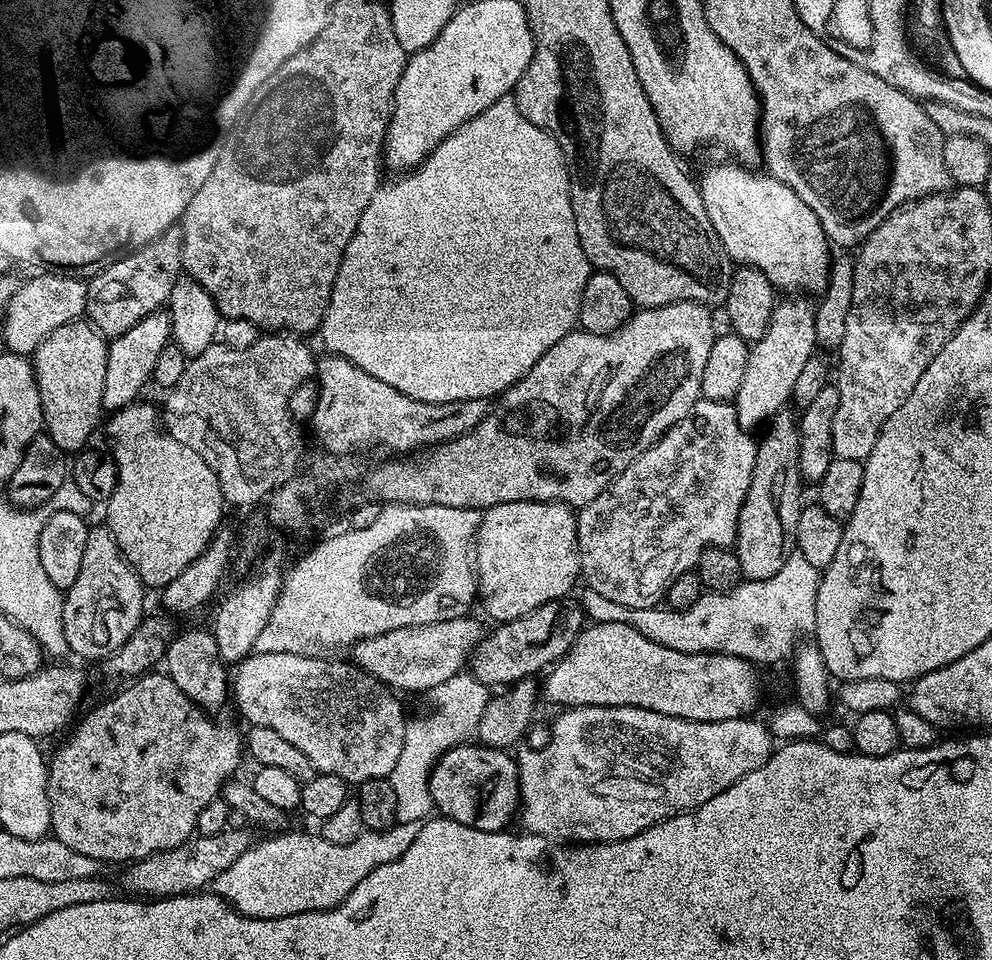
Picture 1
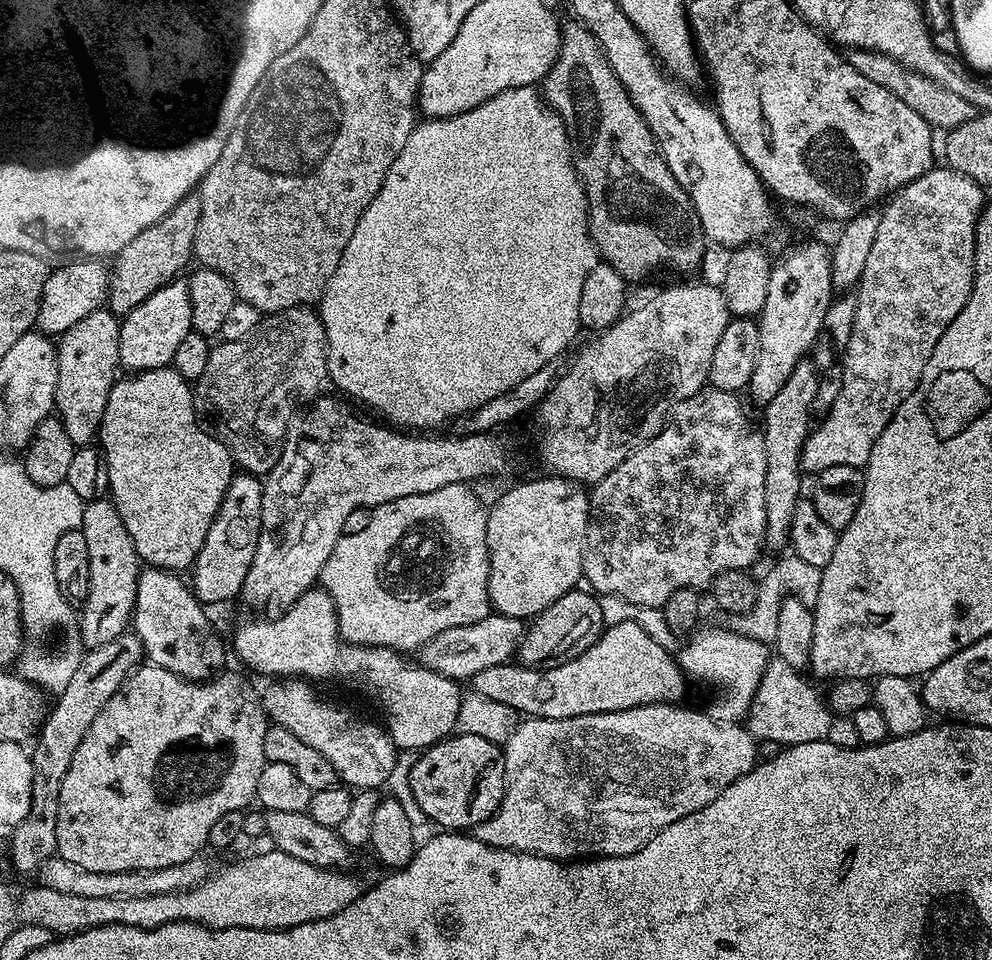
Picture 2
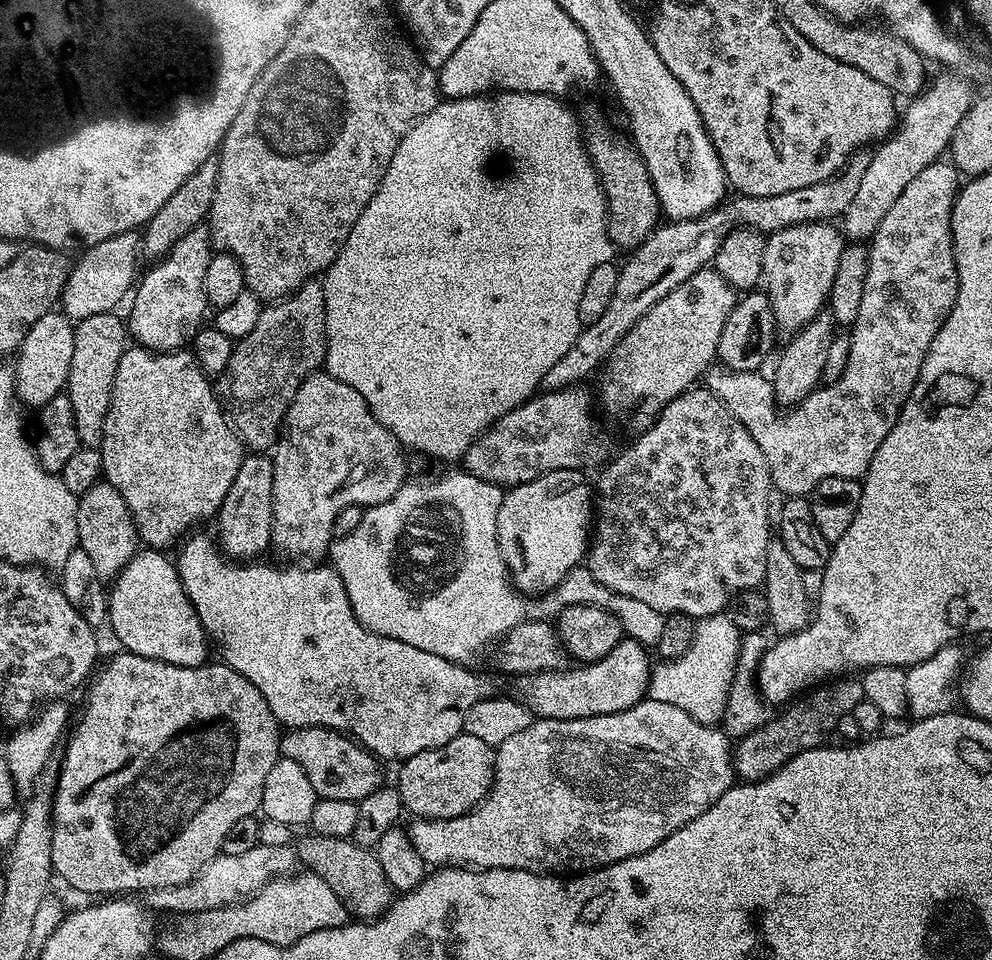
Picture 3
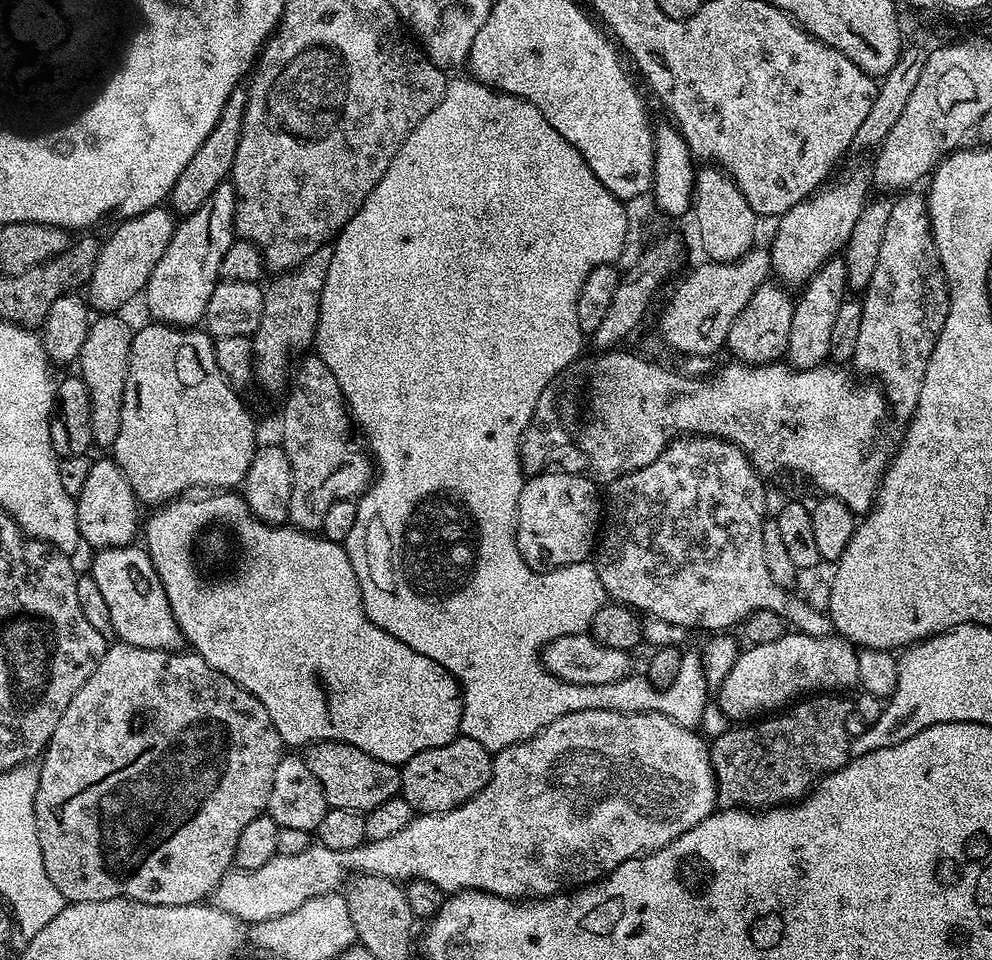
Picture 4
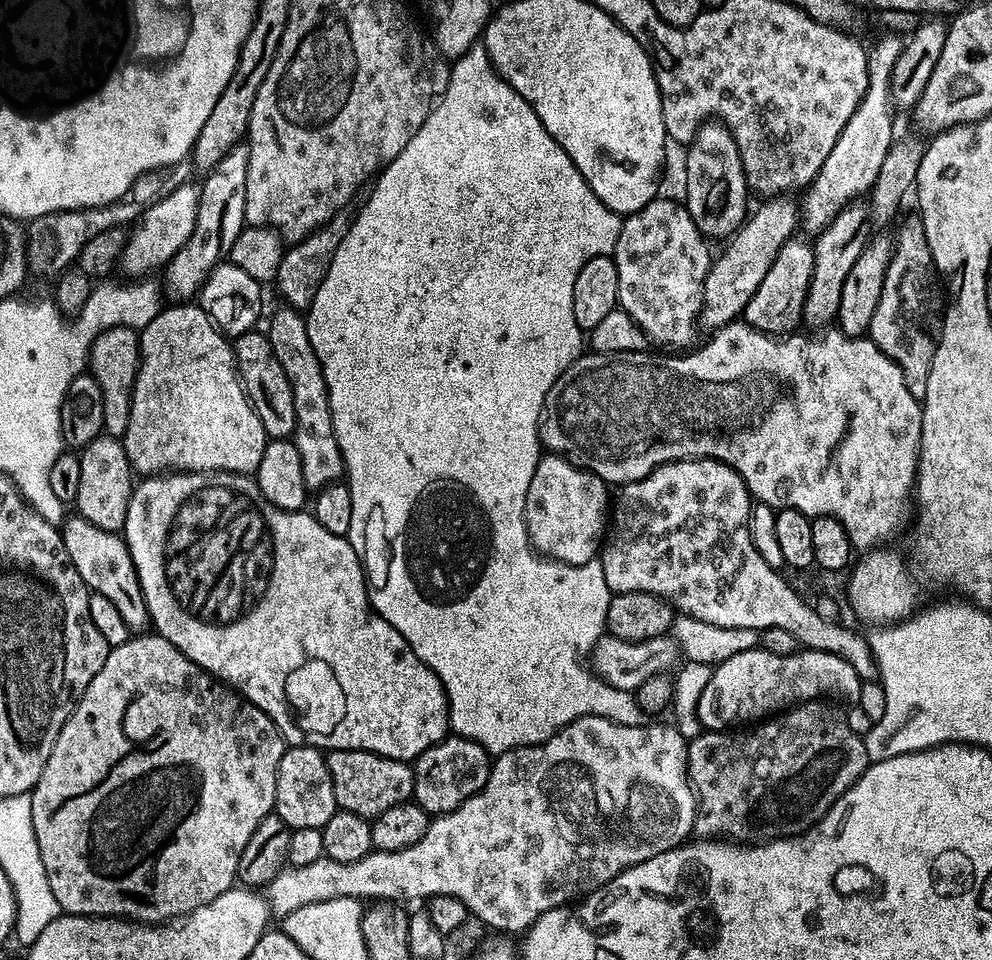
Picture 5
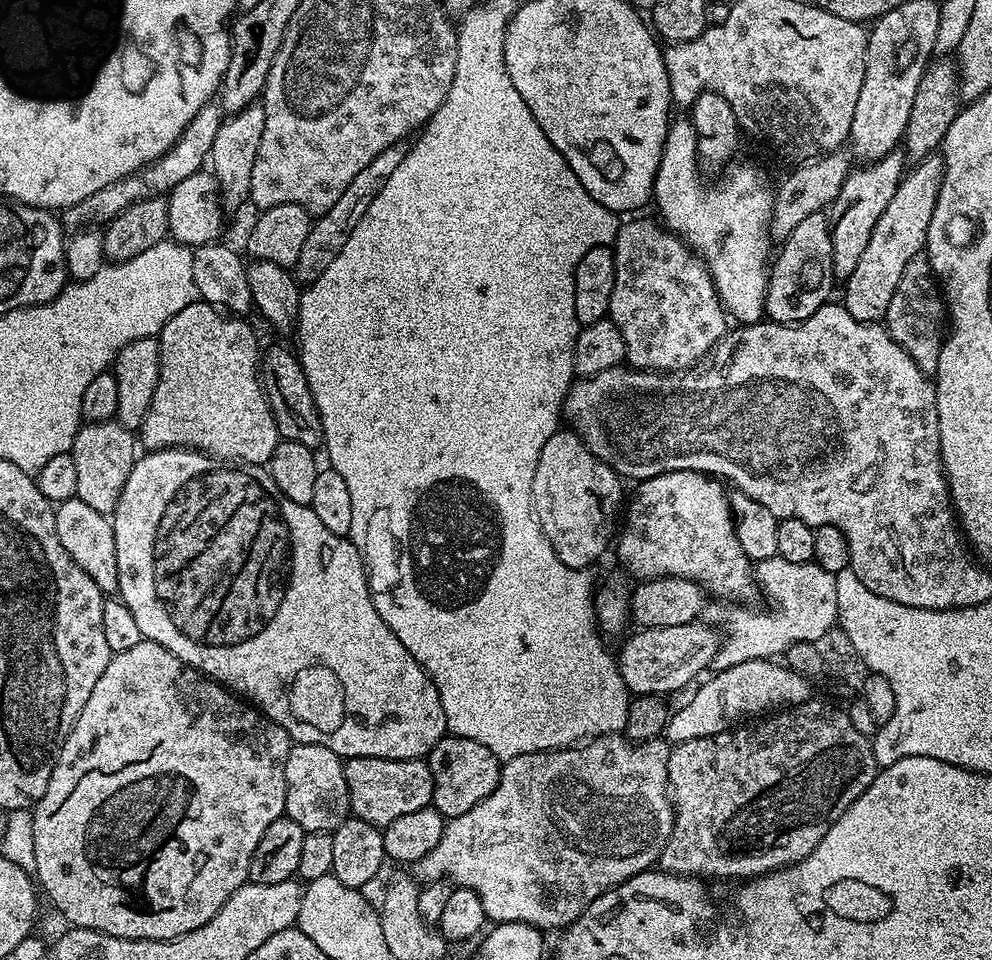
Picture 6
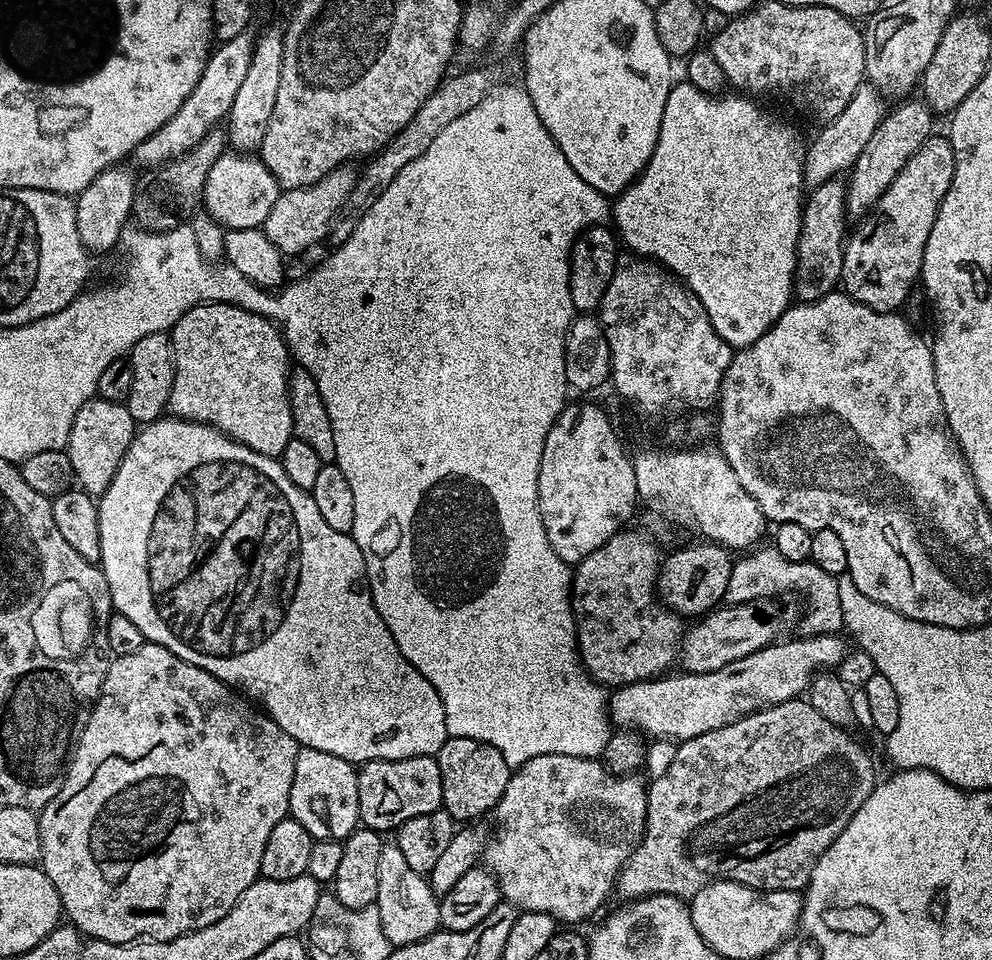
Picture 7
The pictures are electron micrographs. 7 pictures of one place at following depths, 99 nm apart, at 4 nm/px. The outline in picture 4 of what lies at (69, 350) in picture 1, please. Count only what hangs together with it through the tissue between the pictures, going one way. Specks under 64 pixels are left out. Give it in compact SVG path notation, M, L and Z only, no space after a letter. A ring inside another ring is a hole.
M120 314L97 315L88 328L86 342L82 342L78 357L78 374L86 382L90 398L90 422L86 428L87 431L92 431L93 442L104 450L111 449L122 422L122 394L126 386L133 331L133 325L128 325Z

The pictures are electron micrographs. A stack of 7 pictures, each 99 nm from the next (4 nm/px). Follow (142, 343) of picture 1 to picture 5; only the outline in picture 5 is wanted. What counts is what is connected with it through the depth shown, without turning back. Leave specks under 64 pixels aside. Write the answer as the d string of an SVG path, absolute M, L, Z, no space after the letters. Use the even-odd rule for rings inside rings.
M241 142L234 147L207 173L204 184L199 185L200 205L194 234L174 254L174 258L163 269L162 288L167 299L172 302L188 302L199 293L206 282L210 270L217 268L234 246L234 238L246 226L244 207L246 206L246 166L248 165L248 145Z

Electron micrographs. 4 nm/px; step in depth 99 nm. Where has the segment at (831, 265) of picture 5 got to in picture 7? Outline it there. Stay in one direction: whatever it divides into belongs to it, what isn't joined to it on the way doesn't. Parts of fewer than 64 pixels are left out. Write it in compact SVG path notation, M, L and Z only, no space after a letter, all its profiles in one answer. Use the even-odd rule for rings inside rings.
M908 98L897 103L900 105L893 112L891 109L881 119L870 142L866 142L862 154L858 154L846 180L848 186L846 212L849 217L863 218L867 216L878 202L878 198L882 198L882 194L886 194L886 190L890 186L890 182L894 182L898 170L902 170L902 166L906 166L906 162L910 162L910 158L914 158L918 146L922 146L929 136L933 135L934 113L932 109L924 103L923 99L912 99Z

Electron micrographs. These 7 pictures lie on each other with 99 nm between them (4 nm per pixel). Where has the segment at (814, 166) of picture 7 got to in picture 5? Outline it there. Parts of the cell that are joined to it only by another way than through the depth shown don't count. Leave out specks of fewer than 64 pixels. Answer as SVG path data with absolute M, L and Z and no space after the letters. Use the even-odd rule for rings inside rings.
M781 194L763 201L760 209L753 211L745 219L741 228L727 241L721 256L717 255L708 267L708 277L704 283L704 305L700 307L699 323L715 330L743 317L746 302L754 298L754 290L758 290L762 278L766 278L766 270L774 266L774 258L778 258L778 250L787 240L793 239L798 232L798 204L795 199Z

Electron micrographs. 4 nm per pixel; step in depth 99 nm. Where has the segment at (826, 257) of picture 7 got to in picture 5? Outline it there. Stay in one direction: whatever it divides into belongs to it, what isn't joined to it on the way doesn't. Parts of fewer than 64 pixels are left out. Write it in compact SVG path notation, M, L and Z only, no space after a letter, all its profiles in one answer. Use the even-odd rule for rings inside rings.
M801 238L787 240L774 258L774 266L766 270L766 278L754 290L754 298L746 302L743 321L756 332L765 332L767 336L783 338L795 333L804 319L804 303L810 290L810 278L814 274L813 245Z

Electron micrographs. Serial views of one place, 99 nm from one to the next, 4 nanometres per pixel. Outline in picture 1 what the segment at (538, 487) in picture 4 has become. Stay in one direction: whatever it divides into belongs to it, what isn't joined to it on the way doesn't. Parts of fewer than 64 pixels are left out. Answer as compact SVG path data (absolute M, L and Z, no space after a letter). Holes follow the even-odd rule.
M537 500L502 502L493 508L483 509L474 541L474 567L476 569L476 591L479 603L481 605L484 603L484 608L493 616L493 621L507 622L514 618L522 618L526 614L530 614L530 610L538 610L542 605L549 604L551 600L564 600L567 597L567 592L575 586L576 580L578 584L578 577L580 576L580 555L576 549L576 512L567 504L559 504L556 500L550 502L538 502Z

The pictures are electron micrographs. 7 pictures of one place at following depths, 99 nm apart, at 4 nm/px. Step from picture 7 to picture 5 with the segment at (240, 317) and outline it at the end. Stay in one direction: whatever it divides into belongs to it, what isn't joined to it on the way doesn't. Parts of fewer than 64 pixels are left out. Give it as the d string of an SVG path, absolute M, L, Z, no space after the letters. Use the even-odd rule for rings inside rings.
M176 302L161 307L160 313L150 318L145 328L139 329L138 335L140 370L132 391L130 426L126 426L122 437L133 473L144 478L174 472L255 474L258 462L262 462L262 450L266 450L270 437L262 426L262 418L258 418L248 401L236 373L233 341L212 325L196 302Z

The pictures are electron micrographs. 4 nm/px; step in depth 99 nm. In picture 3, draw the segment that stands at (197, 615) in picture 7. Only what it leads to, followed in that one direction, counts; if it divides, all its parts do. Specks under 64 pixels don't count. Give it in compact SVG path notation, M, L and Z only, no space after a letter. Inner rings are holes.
M192 534L179 545L180 557L175 557L174 563L180 575L181 584L201 619L205 634L213 645L220 647L219 659L223 663L242 674L266 698L274 718L285 729L290 728L332 728L336 732L343 732L351 739L357 741L361 748L367 748L373 756L381 761L396 760L403 762L414 754L422 754L427 748L441 748L446 746L455 736L464 732L464 720L468 711L478 702L489 699L493 695L492 680L488 676L479 676L471 672L471 667L463 663L447 660L438 654L426 654L426 650L418 650L418 646L406 646L406 642L398 642L389 636L374 634L366 630L354 614L350 606L350 598L346 598L346 586L342 586L342 578L335 567L316 568L320 566L288 566L292 568L279 568L276 564L260 564L264 562L230 562L229 557L220 551L217 541L211 535L196 536Z

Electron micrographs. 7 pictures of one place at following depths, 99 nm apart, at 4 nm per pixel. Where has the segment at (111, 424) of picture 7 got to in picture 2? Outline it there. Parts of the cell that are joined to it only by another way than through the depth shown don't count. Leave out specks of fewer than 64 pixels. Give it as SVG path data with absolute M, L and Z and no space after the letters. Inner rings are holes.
M111 499L87 501L79 529L86 538L86 550L90 550L90 590L82 601L84 609L78 612L78 631L81 645L89 649L129 631L142 561L126 530L126 522L122 522L122 514L118 514Z

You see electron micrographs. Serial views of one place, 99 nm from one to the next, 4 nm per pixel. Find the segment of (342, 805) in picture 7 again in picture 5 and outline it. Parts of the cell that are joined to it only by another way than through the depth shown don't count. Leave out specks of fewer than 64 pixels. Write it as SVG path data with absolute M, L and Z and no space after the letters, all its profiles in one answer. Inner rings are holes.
M294 744L285 747L282 754L282 762L278 762L278 782L276 783L275 815L282 818L289 828L324 828L326 822L337 811L334 798L334 782L330 782L330 770L328 769L327 755L321 749L311 748L305 744Z

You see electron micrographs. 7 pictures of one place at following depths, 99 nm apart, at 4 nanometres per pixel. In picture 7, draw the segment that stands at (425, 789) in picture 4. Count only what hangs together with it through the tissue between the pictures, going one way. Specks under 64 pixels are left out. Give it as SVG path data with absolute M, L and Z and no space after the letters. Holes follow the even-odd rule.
M449 736L442 750L435 755L442 770L443 811L451 814L456 822L476 822L493 811L496 803L506 794L513 769L509 768L506 758L494 746L478 742L474 738Z

